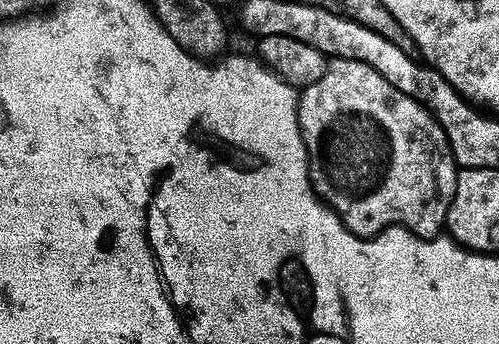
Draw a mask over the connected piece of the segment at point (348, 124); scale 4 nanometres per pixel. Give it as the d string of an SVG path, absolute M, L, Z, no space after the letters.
M333 58L326 63L323 78L319 78L319 82L311 82L311 86L307 86L300 93L297 101L297 121L301 127L302 145L307 150L309 181L313 183L314 196L333 209L334 214L345 224L346 230L354 232L357 236L370 237L380 236L381 231L385 228L400 226L411 230L417 236L422 236L424 240L432 240L442 235L447 210L451 206L455 194L459 169L457 161L453 159L451 146L447 142L447 134L443 134L436 118L415 98L403 94L403 90L395 90L395 86L391 86L391 82L387 82L387 78L383 78L383 74L379 74L379 70L375 70L363 62Z

